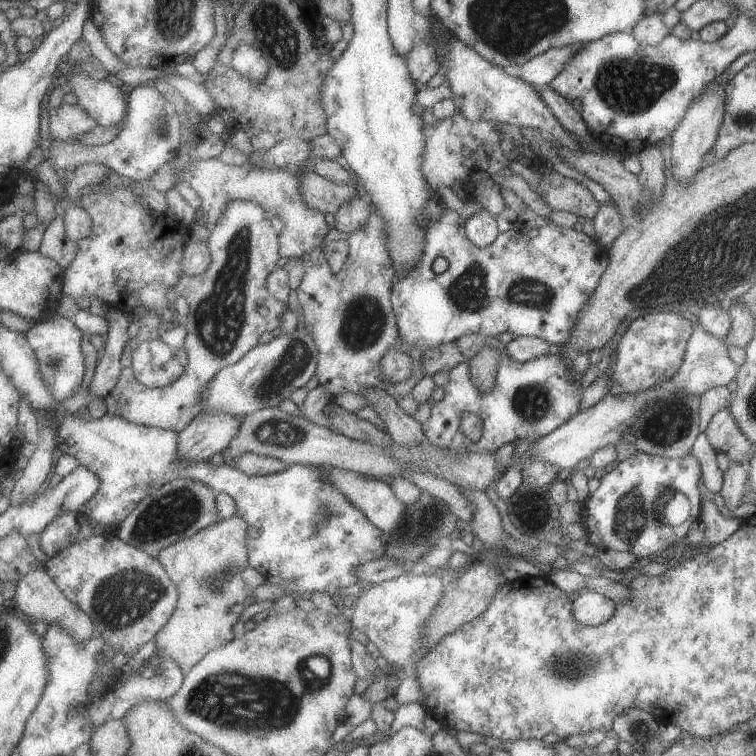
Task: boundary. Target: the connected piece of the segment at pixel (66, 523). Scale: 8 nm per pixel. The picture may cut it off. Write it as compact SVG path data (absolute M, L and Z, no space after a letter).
M63 512L39 537L41 548L50 558L58 556L63 550L70 548L80 539L80 523L78 513Z

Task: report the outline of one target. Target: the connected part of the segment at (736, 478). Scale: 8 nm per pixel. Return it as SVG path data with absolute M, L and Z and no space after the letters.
M730 462L727 472L722 475L721 491L716 496L716 501L723 516L733 516L732 511L740 506L741 498L747 492L746 480L748 480L747 469L742 464Z

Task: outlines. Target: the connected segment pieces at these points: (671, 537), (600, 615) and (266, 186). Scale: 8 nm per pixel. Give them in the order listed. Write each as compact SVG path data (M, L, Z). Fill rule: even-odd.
M641 452L625 458L600 478L597 490L580 504L580 522L586 532L585 539L596 548L631 552L640 562L651 559L685 538L690 524L698 519L701 502L699 479L699 460L689 453L679 459L667 459Z
M587 591L570 604L572 618L584 626L598 626L611 619L614 603L601 594Z
M217 158L199 161L192 164L187 170L178 173L177 184L187 181L188 184L201 196L202 206L199 208L202 217L201 225L211 228L219 225L225 217L228 205L238 199L258 203L271 217L280 219L283 226L279 232L282 257L292 262L303 259L308 253L322 247L326 258L335 272L341 271L347 263L350 246L346 243L328 241L327 236L331 228L325 220L325 214L311 208L304 200L300 190L302 174L289 172L276 165L259 163L245 164L244 166L230 166Z

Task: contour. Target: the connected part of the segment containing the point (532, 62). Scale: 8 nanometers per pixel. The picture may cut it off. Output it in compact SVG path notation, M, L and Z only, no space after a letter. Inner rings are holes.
M584 44L548 49L546 53L527 60L520 67L520 79L531 87L546 86L562 70L563 64Z

